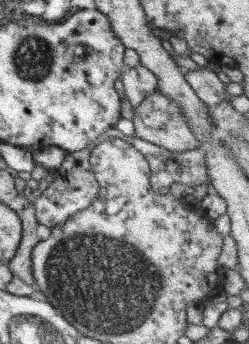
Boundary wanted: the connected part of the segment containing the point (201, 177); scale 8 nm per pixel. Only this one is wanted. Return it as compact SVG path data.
M114 127L109 131L104 131L102 135L98 135L95 143L103 143L108 138L124 140L142 154L144 160L146 160L146 164L148 164L148 183L150 184L150 190L152 192L155 192L156 194L159 193L160 195L167 194L169 186L172 185L172 183L181 183L184 186L185 193L189 193L192 186L200 184L206 184L209 193L214 193L214 189L209 185L209 177L207 177L204 148L198 147L180 153L169 152L167 149L153 145L138 137L126 137L126 135L122 135L122 133L117 131Z

